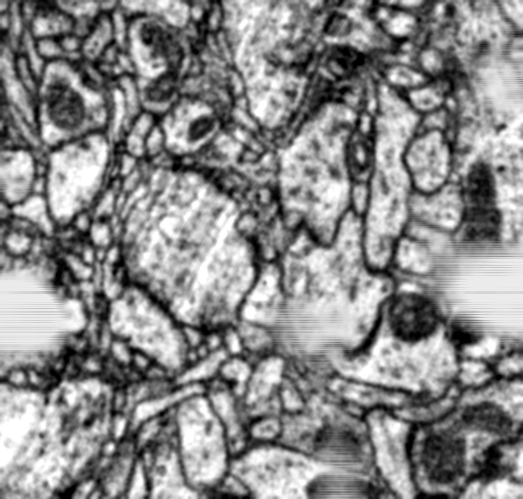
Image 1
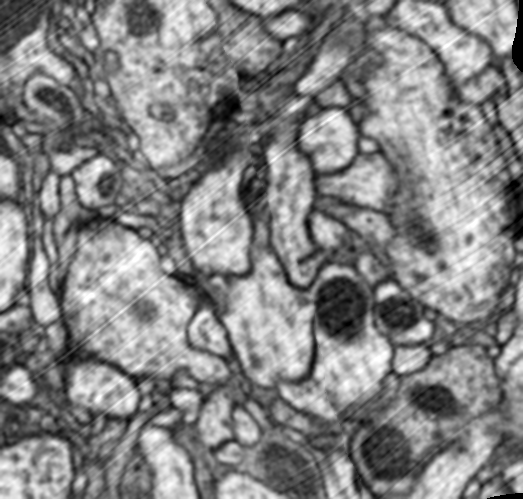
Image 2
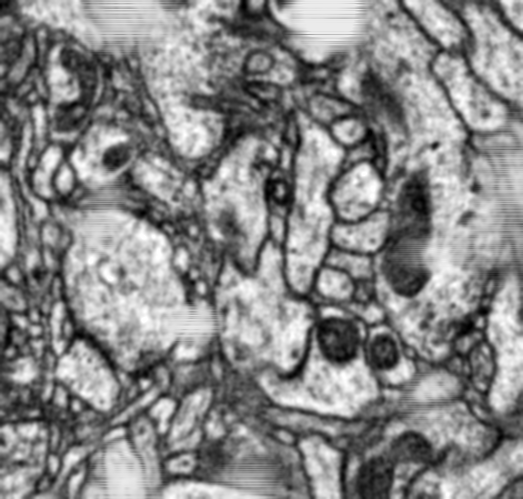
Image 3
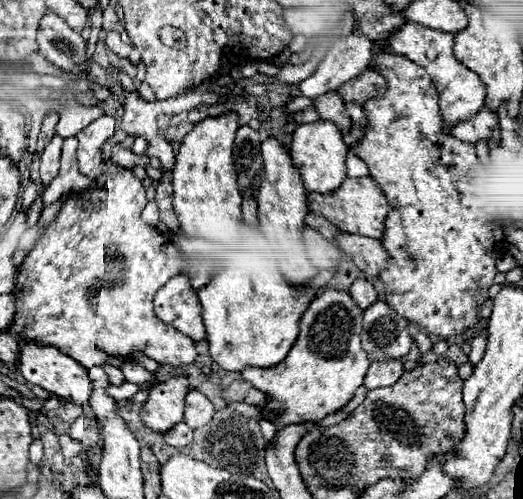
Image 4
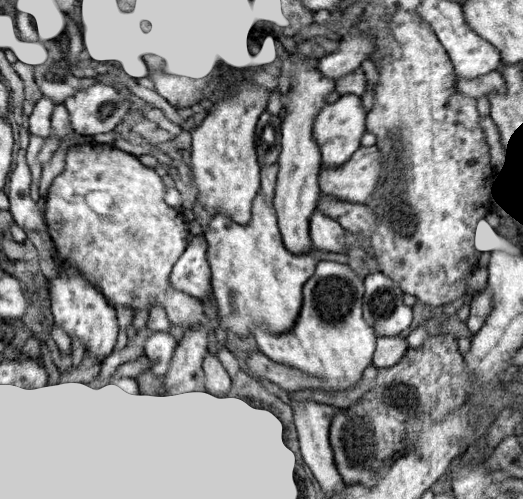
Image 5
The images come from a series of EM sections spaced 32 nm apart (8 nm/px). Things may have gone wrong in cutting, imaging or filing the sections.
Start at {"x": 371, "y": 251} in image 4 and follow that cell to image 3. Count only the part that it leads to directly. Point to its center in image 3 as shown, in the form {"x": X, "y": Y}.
{"x": 359, "y": 265}

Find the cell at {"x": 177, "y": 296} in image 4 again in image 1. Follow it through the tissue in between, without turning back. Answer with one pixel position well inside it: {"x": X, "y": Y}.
{"x": 263, "y": 308}

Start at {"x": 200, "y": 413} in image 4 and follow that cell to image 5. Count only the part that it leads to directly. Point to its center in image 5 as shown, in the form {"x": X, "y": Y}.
{"x": 218, "y": 379}

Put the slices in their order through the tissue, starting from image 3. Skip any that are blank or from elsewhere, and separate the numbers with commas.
3, 1, 5, 2, 4

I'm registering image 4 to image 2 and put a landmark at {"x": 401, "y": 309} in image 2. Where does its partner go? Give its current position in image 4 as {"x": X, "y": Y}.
{"x": 386, "y": 326}

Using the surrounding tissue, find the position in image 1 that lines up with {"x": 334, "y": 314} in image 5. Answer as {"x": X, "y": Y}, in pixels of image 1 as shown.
{"x": 414, "y": 333}

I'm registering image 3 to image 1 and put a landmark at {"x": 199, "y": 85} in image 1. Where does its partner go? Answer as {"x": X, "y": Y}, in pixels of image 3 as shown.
{"x": 112, "y": 113}

